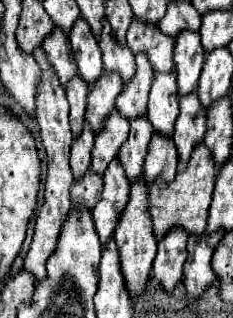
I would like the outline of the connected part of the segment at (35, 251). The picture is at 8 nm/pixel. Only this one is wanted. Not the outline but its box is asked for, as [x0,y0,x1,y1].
[24,49,74,281]

